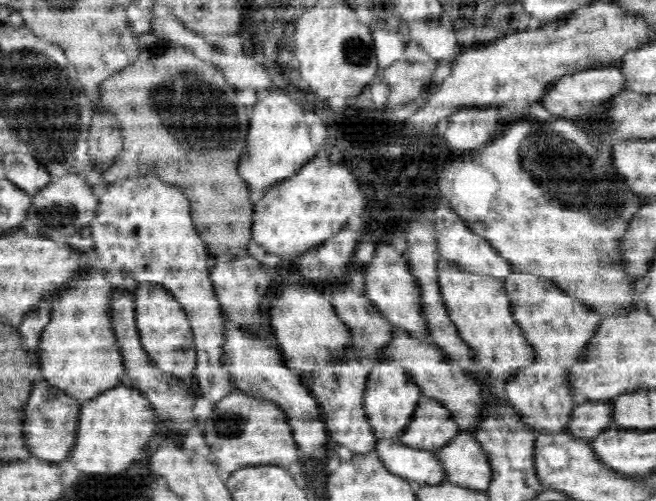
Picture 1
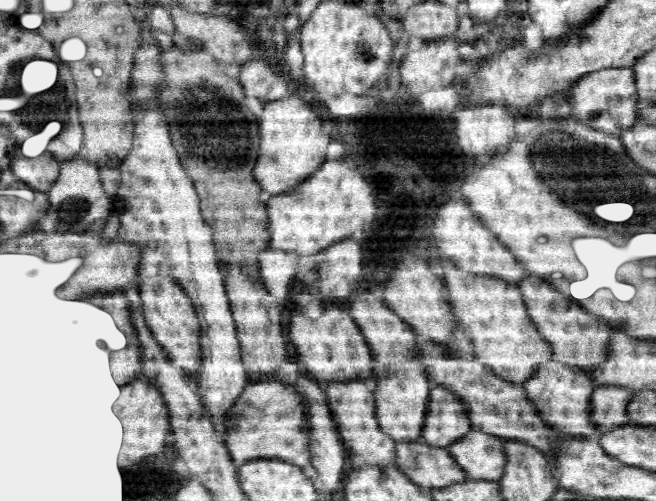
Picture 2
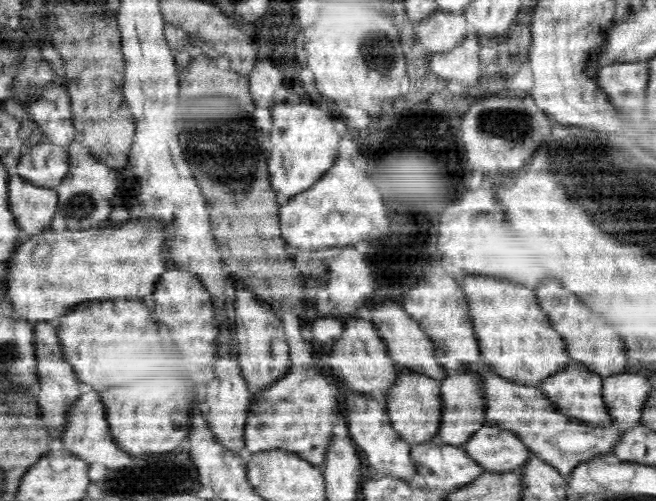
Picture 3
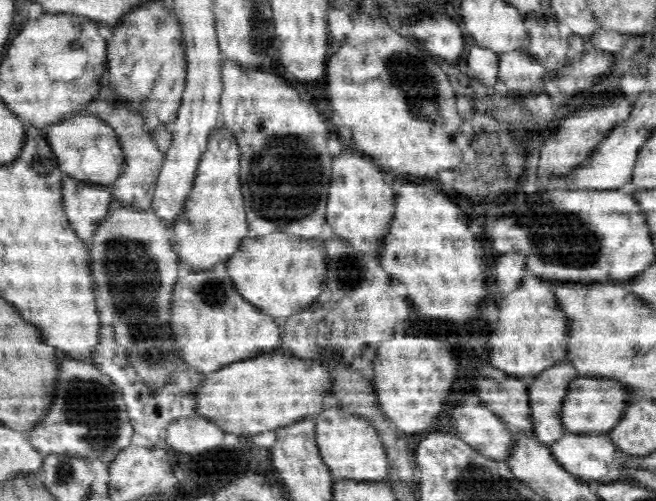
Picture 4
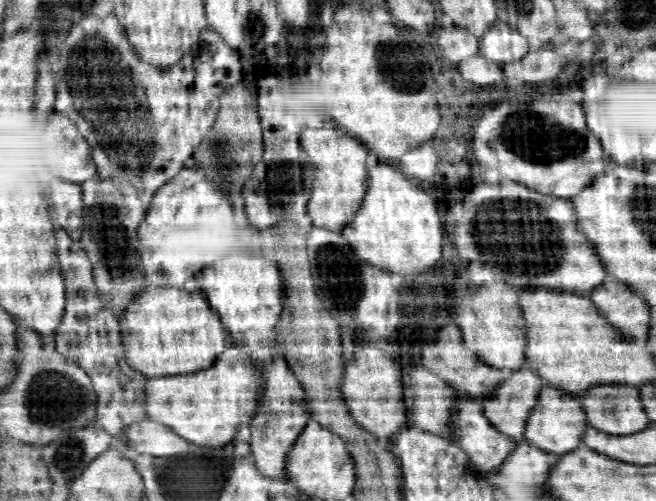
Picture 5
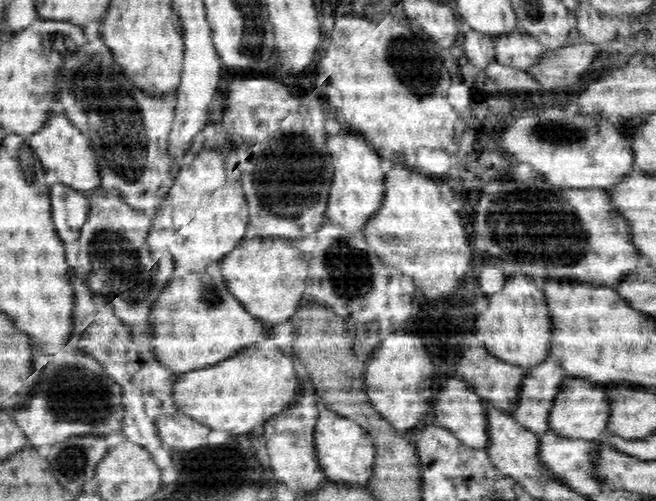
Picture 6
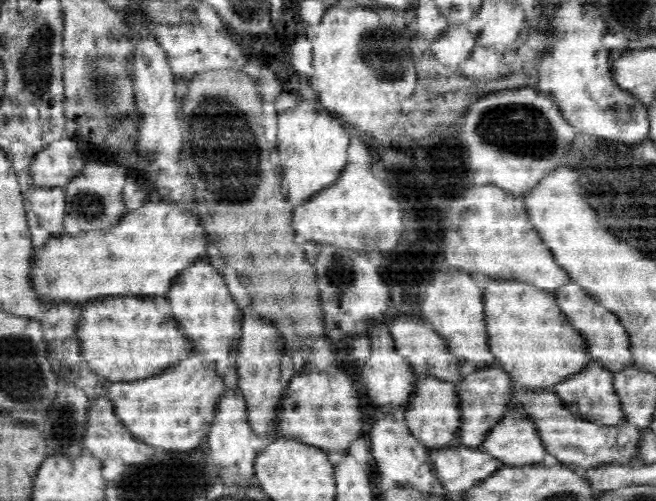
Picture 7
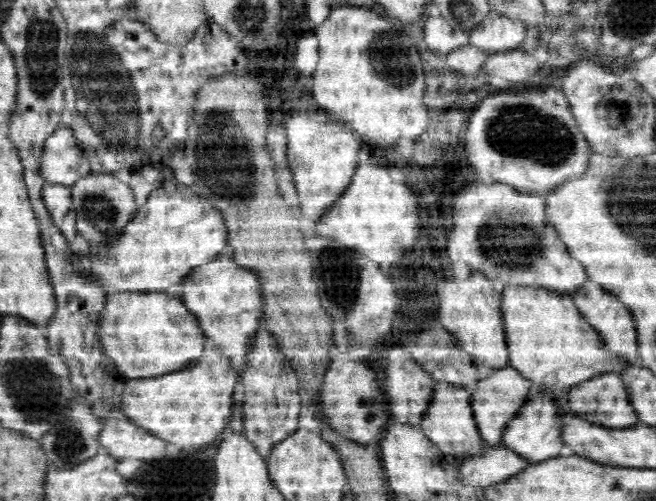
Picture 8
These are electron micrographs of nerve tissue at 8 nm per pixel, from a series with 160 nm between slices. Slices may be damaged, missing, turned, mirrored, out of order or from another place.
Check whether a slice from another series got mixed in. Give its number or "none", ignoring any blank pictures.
none

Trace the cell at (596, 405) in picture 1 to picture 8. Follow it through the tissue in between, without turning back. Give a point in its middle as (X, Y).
(648, 395)

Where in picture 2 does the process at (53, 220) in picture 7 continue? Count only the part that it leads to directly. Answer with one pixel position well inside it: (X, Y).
(23, 209)

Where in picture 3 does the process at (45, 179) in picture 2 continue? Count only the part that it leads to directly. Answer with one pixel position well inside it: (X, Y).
(51, 175)

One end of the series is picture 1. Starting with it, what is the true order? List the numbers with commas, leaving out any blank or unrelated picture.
1, 2, 3, 7, 8, 5, 6, 4

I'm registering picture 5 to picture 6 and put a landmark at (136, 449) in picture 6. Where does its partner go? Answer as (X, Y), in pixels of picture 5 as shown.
(130, 455)

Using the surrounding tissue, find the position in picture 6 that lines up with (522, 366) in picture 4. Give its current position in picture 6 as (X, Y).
(528, 360)

